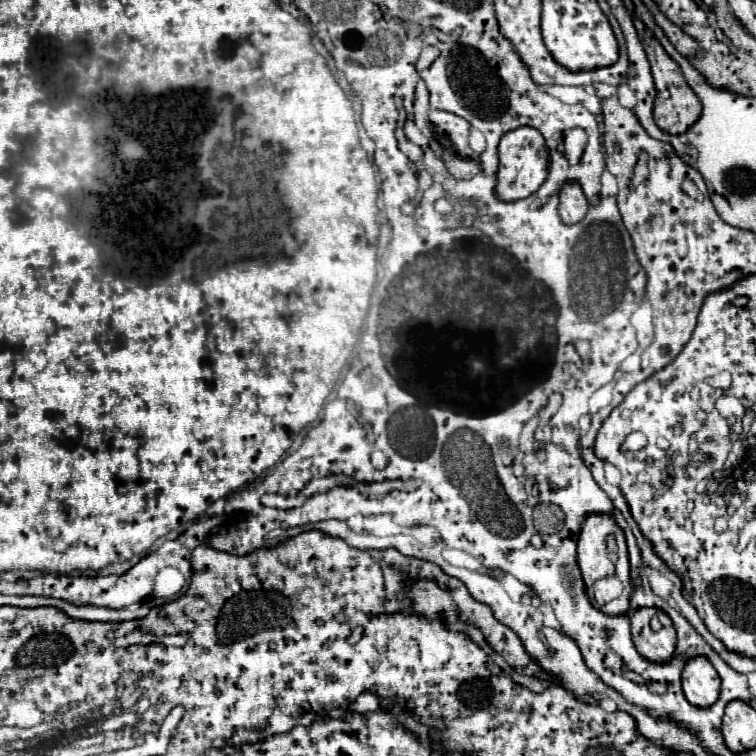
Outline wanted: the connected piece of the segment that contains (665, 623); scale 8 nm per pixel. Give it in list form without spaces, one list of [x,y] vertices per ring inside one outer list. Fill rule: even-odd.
[[[638,608],[636,612],[630,614],[630,620],[632,620],[634,646],[644,658],[652,662],[666,662],[672,658],[676,646],[676,630],[666,612],[658,608]],[[652,616],[660,620],[662,630],[654,632],[650,628]]]

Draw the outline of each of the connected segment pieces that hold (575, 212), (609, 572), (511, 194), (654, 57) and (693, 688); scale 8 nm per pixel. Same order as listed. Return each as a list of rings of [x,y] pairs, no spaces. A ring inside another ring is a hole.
[[[568,180],[560,186],[558,198],[560,198],[560,206],[558,206],[560,218],[566,224],[580,222],[584,218],[584,214],[588,212],[588,200],[586,200],[582,188],[574,180]]]
[[[590,514],[584,524],[582,524],[582,530],[580,530],[580,538],[578,538],[578,566],[582,570],[582,578],[586,582],[586,586],[592,586],[594,580],[598,578],[608,578],[608,576],[616,576],[620,578],[620,582],[624,584],[624,590],[622,594],[604,604],[600,610],[604,614],[610,614],[610,616],[616,616],[616,614],[626,614],[628,608],[630,608],[630,594],[632,594],[632,580],[630,580],[630,562],[628,562],[628,550],[626,550],[626,538],[624,538],[624,532],[622,528],[616,524],[614,516],[612,514]],[[608,534],[616,534],[616,556],[608,556],[606,554],[606,536]]]
[[[520,126],[512,132],[506,132],[500,140],[500,166],[498,166],[498,186],[496,194],[500,200],[522,200],[534,194],[548,176],[548,160],[540,156],[546,148],[544,136],[530,126]]]
[[[656,38],[650,40],[648,48],[646,48],[650,66],[652,66],[652,76],[654,76],[654,84],[656,84],[656,102],[654,102],[654,120],[658,124],[660,130],[668,132],[668,134],[684,134],[702,114],[702,104],[696,98],[696,94],[688,88],[680,68],[676,66],[676,62],[664,52],[664,48],[656,42]]]
[[[694,656],[682,670],[686,700],[694,706],[710,706],[720,696],[720,676],[706,656]]]

